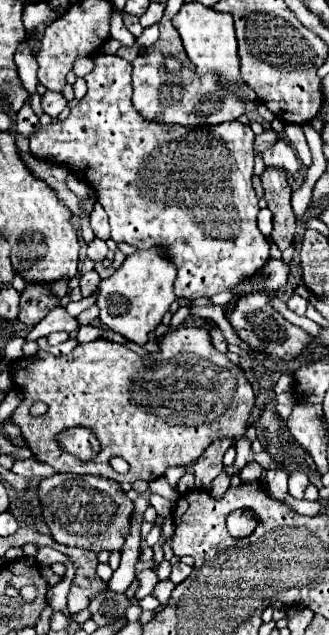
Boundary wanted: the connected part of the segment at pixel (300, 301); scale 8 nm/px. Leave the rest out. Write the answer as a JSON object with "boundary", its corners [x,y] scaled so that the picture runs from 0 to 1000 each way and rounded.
{"boundary":[[[888,465],[869,480],[875,480],[875,487],[888,487],[900,496],[924,496],[924,493],[930,493],[930,483],[936,483],[936,471],[924,471],[924,468],[912,468],[912,465]]]}

